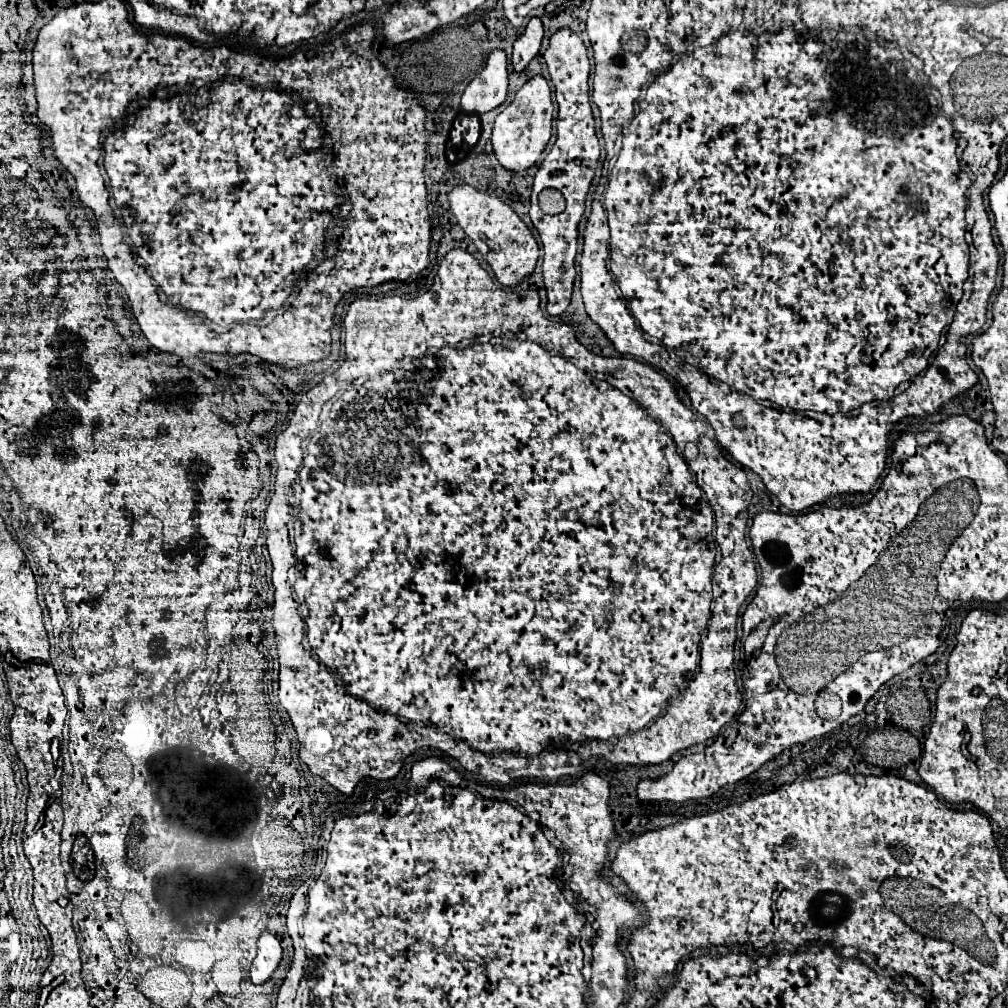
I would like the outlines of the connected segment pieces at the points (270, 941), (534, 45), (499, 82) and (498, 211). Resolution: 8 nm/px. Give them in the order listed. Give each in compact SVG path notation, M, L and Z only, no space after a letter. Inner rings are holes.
M263 932L257 938L257 956L253 960L251 968L251 982L263 984L267 978L271 978L273 970L281 962L281 944L271 932Z
M533 16L523 34L519 34L513 42L513 54L511 54L511 64L515 68L515 72L521 72L539 52L541 46L541 38L543 38L543 24L537 16Z
M491 50L485 68L467 84L461 96L463 112L489 112L507 96L507 56L503 50Z
M469 184L453 186L453 190L447 196L451 204L451 214L457 218L457 224L465 230L465 234L473 240L483 260L491 266L499 284L513 286L521 282L523 276L529 276L533 272L539 258L537 240L533 238L525 222L519 220L507 204L503 204L497 196L489 196L487 192L481 192ZM485 220L491 226L485 226Z

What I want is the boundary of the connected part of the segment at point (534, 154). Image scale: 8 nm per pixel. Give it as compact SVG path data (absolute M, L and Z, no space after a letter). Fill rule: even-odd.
M537 74L529 78L523 88L515 94L513 104L509 104L493 124L493 152L503 168L507 170L525 170L539 162L543 148L547 146L551 138L551 126L553 126L553 102L551 102L551 90L547 80Z

